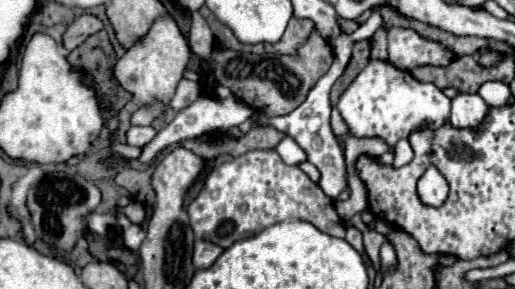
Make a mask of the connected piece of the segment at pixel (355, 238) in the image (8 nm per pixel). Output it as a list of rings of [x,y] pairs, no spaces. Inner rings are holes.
[[[347,226],[345,239],[351,242],[351,246],[353,246],[353,248],[357,248],[357,250],[361,252],[365,265],[369,266],[370,259],[364,251],[362,233],[357,230],[357,228],[353,228],[353,226]],[[353,230],[355,230],[355,232],[353,232]]]

